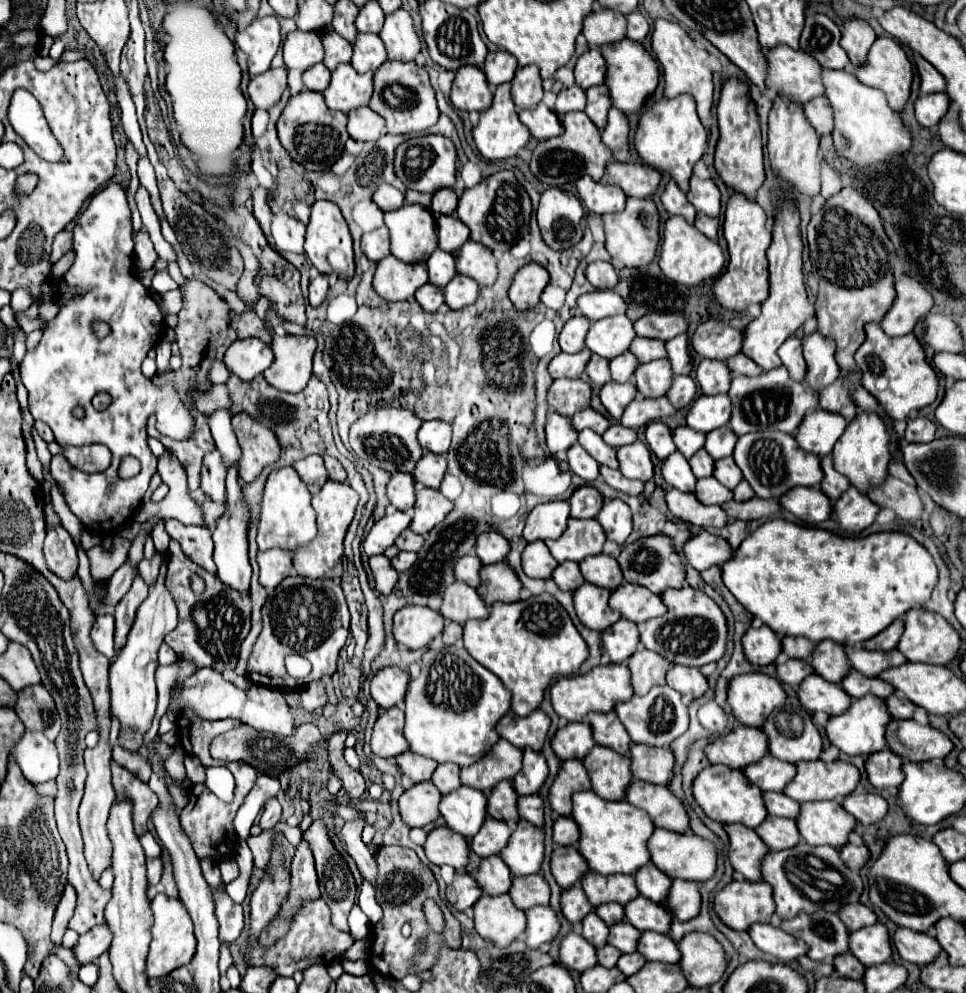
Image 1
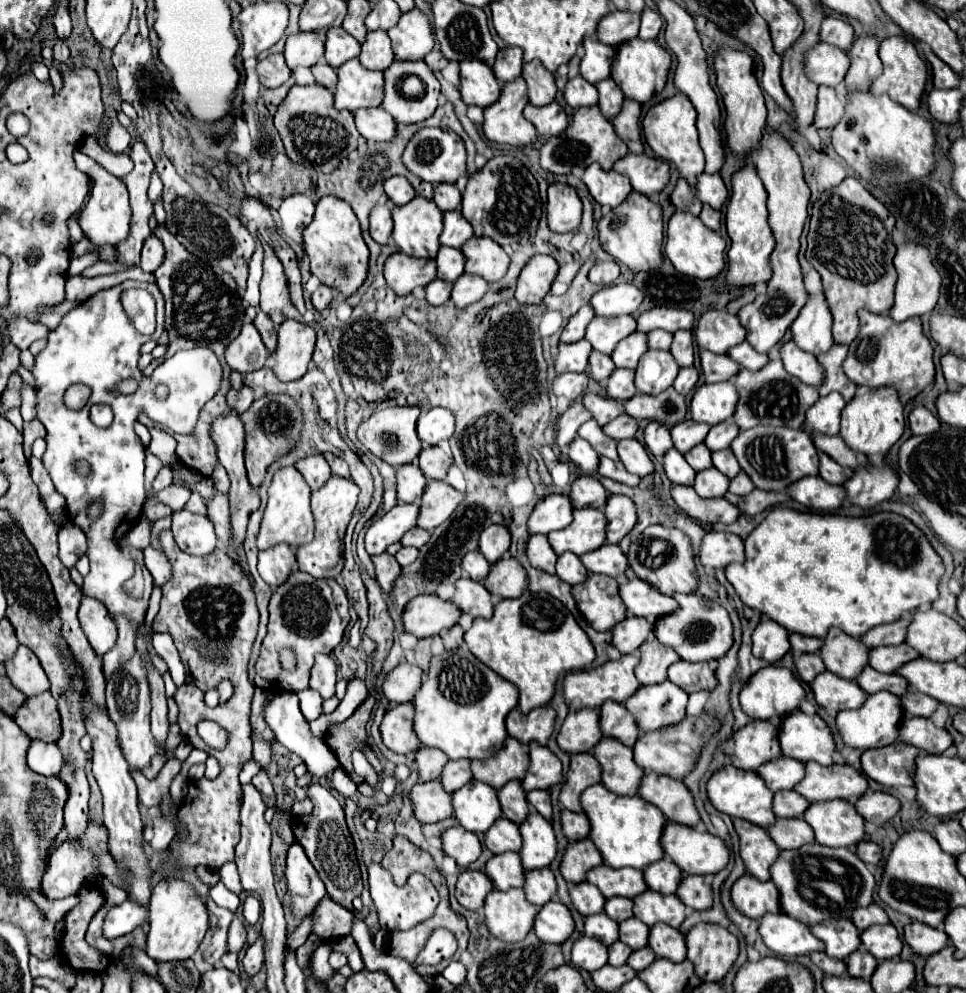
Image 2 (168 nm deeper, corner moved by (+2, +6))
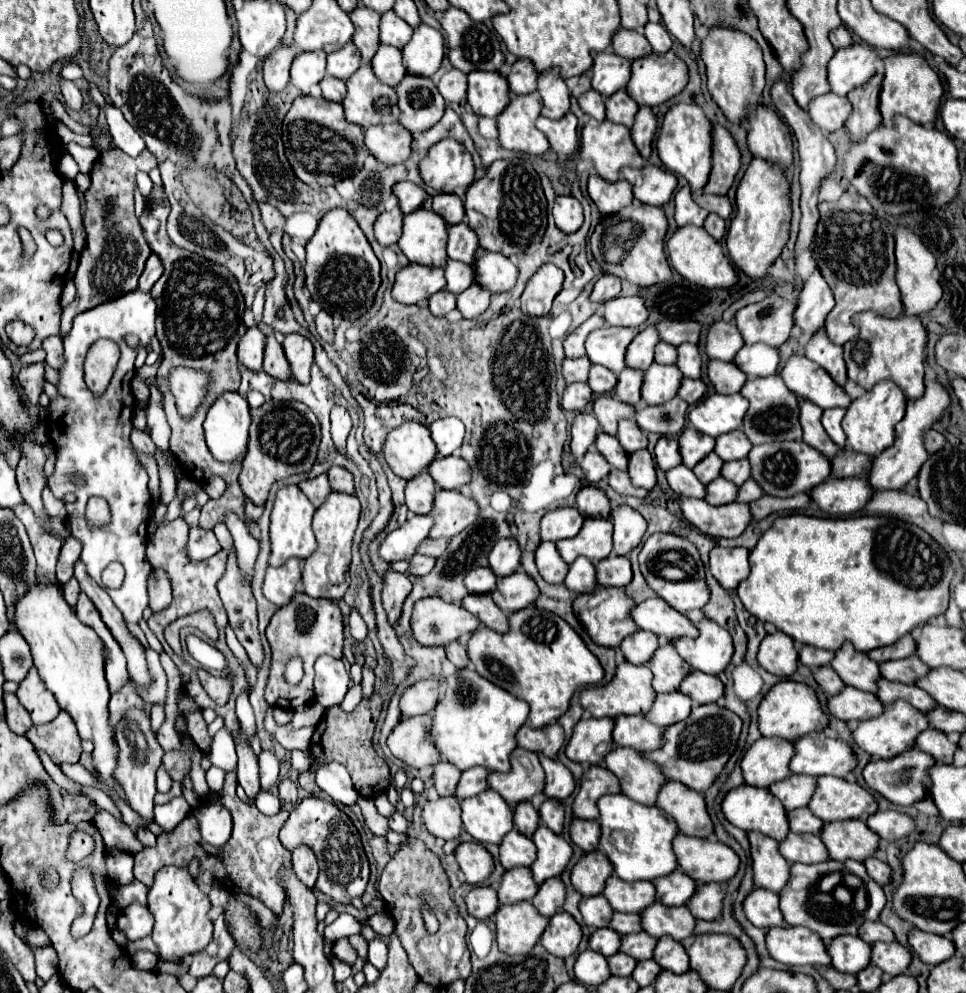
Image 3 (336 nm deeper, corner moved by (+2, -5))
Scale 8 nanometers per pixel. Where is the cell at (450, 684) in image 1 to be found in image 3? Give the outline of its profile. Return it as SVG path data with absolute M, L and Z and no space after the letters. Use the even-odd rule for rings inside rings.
M462 668L446 680L442 700L434 708L432 738L440 756L460 770L484 766L496 772L510 770L510 754L516 748L516 732L528 720L528 704L510 692L484 680L476 670Z

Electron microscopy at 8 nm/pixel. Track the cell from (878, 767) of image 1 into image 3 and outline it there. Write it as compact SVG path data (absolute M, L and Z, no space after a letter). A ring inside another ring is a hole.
M910 748L890 760L872 760L864 768L864 780L872 790L876 790L880 796L888 798L892 804L910 806L928 796L928 788L930 788L928 768L934 766L934 762L936 760L932 760L932 756L928 756L926 752L920 752L918 748Z

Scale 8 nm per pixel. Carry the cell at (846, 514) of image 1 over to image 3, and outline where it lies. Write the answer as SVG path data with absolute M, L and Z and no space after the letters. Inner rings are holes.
M936 378L926 384L926 392L920 398L908 400L906 416L896 424L896 440L892 448L888 448L878 458L874 458L874 466L872 466L868 482L876 492L878 490L900 490L920 472L924 460L928 458L928 452L924 448L924 434L932 428L934 422L938 422L944 416L948 406L950 406L950 394Z

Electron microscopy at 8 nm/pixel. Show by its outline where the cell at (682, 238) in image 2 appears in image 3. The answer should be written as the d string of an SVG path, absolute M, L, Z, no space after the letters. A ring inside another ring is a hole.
M700 226L678 228L672 234L672 238L666 242L666 248L668 248L668 256L670 256L674 270L680 276L684 276L686 280L690 280L692 284L698 284L698 286L704 286L704 288L730 288L738 282L736 268L726 258L722 246Z

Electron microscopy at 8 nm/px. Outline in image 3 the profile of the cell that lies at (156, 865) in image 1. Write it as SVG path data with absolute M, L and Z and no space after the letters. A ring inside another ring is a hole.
M178 796L168 804L154 808L154 822L160 824L166 832L172 832L188 816L188 812L190 812L188 802L182 796Z

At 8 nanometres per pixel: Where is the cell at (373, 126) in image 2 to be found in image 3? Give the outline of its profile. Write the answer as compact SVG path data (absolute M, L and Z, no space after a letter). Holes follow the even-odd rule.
M398 122L370 126L364 134L366 134L364 144L368 146L370 154L386 166L408 160L408 156L412 152L410 150L412 134Z

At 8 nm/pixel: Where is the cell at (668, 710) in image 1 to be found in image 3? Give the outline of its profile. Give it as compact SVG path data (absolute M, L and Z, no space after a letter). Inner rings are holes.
M682 692L658 694L652 710L646 712L644 716L648 720L652 720L654 724L666 728L680 720L686 720L686 716L690 714L690 708L692 708L692 700L690 700L690 696L684 696Z

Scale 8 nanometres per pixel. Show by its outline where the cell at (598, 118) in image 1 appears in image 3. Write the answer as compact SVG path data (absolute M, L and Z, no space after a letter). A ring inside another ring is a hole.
M620 90L620 92L616 92L612 98L606 100L606 118L608 118L610 122L624 124L624 126L632 128L634 116L636 116L638 108L640 108L640 106L626 94L626 90Z

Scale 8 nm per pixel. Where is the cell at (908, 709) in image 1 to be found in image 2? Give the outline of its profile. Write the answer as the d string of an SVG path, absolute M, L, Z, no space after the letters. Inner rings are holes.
M908 691L900 697L902 701L902 709L906 715L918 715L918 717L930 717L936 707L938 707L938 701L924 695L924 693L918 693L918 691Z

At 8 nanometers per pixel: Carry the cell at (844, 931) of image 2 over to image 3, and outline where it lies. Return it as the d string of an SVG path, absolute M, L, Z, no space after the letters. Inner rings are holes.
M838 936L828 944L832 966L840 972L858 974L870 964L870 944L864 944L858 936Z

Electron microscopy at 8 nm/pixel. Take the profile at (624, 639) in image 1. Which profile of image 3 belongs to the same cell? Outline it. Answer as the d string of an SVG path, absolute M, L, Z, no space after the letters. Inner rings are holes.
M638 630L622 640L620 650L624 652L626 660L632 664L648 664L652 652L658 648L658 636L646 630Z

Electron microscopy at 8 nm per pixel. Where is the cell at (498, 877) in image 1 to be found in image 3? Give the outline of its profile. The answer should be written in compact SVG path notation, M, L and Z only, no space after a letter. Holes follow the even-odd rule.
M516 866L504 872L498 888L498 898L500 898L500 904L518 904L522 900L532 900L536 892L538 892L538 886L532 880L530 868Z

